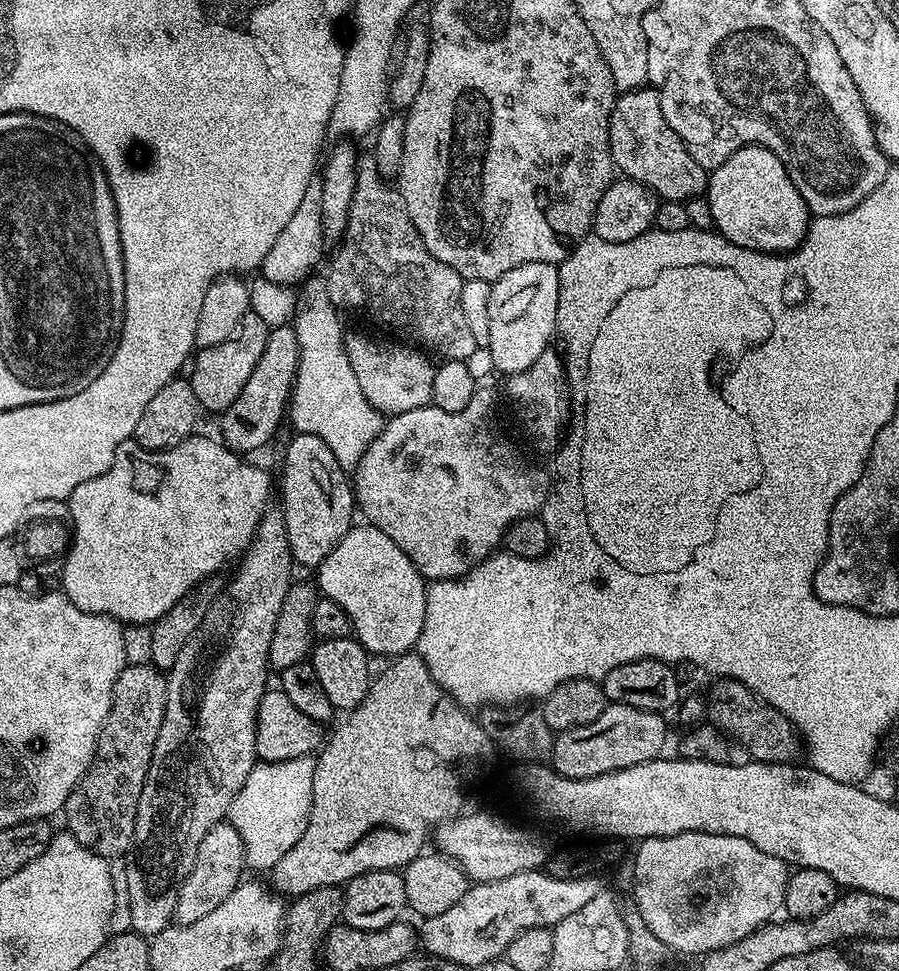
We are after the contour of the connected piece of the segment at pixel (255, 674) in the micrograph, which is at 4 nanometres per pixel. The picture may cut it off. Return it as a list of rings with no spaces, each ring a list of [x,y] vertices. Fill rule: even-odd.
[[[272,506],[264,513],[264,517],[260,519],[260,524],[256,528],[256,537],[249,544],[247,552],[240,557],[235,565],[236,573],[232,576],[232,581],[224,588],[224,593],[217,595],[213,599],[212,604],[208,608],[206,618],[202,618],[202,626],[198,626],[198,630],[190,638],[190,642],[186,642],[186,646],[182,646],[182,650],[178,650],[178,658],[174,662],[174,666],[167,669],[168,677],[168,701],[166,702],[166,714],[162,722],[162,730],[158,734],[158,742],[154,746],[154,754],[150,762],[150,770],[148,777],[144,783],[142,790],[142,798],[138,802],[138,814],[136,815],[136,839],[134,847],[131,849],[130,857],[126,867],[128,870],[128,885],[130,886],[130,922],[132,923],[131,931],[137,932],[139,936],[151,938],[157,936],[162,930],[166,930],[172,923],[176,914],[176,899],[178,898],[178,890],[181,882],[186,878],[186,874],[190,874],[190,870],[194,866],[194,858],[198,854],[198,845],[201,844],[202,838],[206,838],[206,830],[210,830],[210,826],[221,823],[227,817],[228,807],[234,802],[234,798],[242,790],[242,786],[246,782],[246,778],[250,774],[250,770],[258,762],[256,755],[256,715],[258,714],[258,706],[260,699],[263,698],[268,684],[268,672],[270,673],[270,665],[268,655],[270,654],[270,642],[274,638],[274,626],[278,622],[278,614],[282,610],[282,602],[286,598],[288,589],[294,583],[292,577],[292,568],[294,569],[294,561],[292,551],[290,550],[290,542],[286,538],[286,518],[284,517],[283,507]]]

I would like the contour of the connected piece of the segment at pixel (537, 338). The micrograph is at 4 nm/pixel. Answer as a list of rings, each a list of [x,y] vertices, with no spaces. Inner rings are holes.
[[[546,262],[514,266],[492,284],[490,294],[490,338],[486,347],[494,358],[494,369],[505,377],[526,370],[538,362],[556,332],[559,267]]]

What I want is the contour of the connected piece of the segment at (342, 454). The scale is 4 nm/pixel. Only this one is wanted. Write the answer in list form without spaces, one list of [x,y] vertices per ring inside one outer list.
[[[312,274],[299,285],[296,292],[296,312],[294,327],[300,343],[300,361],[296,367],[296,382],[292,386],[290,397],[290,420],[296,427],[297,433],[305,432],[314,434],[330,446],[334,458],[345,470],[355,469],[356,463],[362,458],[362,454],[374,442],[374,438],[384,427],[386,420],[374,406],[366,400],[366,394],[362,394],[362,386],[358,386],[358,378],[354,376],[354,366],[350,366],[350,358],[344,349],[345,329],[340,329],[341,313],[330,302],[328,283],[320,275]]]

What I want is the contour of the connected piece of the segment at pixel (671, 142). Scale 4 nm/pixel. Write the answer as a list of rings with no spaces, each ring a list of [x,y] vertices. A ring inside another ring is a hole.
[[[645,86],[624,90],[617,95],[610,114],[610,150],[612,162],[629,180],[637,180],[652,189],[661,201],[690,201],[703,197],[708,190],[709,169],[703,168],[686,150],[680,135],[666,122],[662,114],[660,93],[655,87]]]

